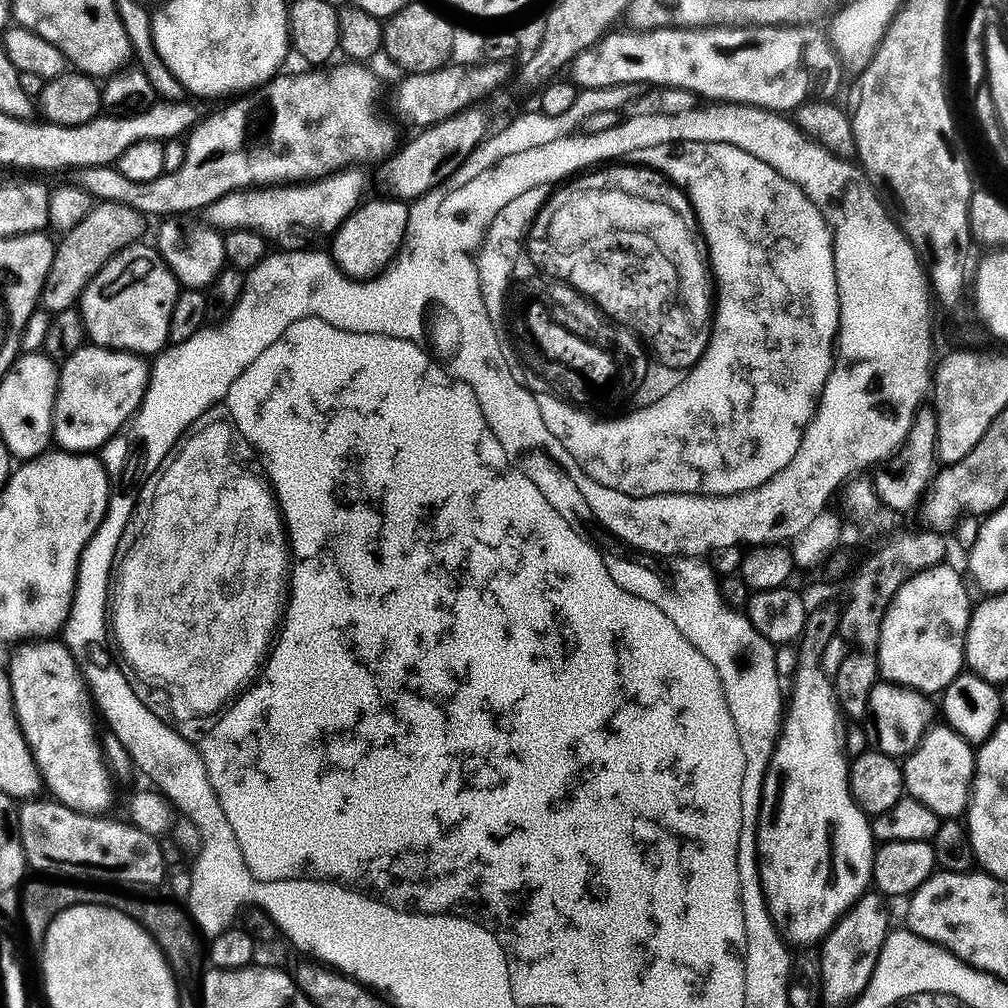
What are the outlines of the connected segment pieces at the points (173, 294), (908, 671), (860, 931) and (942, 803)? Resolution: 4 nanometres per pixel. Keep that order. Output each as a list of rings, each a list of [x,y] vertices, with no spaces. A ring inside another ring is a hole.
[[[133,246],[118,253],[92,279],[78,301],[84,332],[95,347],[132,352],[145,358],[155,357],[169,347],[170,322],[182,285],[159,251],[144,247]]]
[[[941,566],[918,574],[906,582],[902,590],[898,590],[890,610],[884,615],[880,639],[880,674],[887,683],[925,694],[940,694],[965,671],[964,644],[968,641],[968,624],[972,621],[974,600],[968,597],[969,585],[966,580],[964,585],[964,580],[961,573],[949,566]]]
[[[869,891],[824,937],[819,951],[821,950],[820,976],[824,979],[826,999],[844,1004],[847,1000],[863,997],[874,978],[874,970],[880,961],[888,933],[894,928],[892,916],[888,913],[888,904],[889,901],[879,892]]]
[[[933,726],[922,738],[911,756],[903,761],[904,786],[911,799],[930,806],[941,821],[963,817],[970,807],[972,784],[976,780],[976,752],[973,745],[963,740],[947,726]]]

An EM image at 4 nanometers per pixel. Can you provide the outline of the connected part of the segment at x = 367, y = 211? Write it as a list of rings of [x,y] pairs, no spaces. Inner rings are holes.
[[[391,198],[383,199],[369,199],[361,203],[356,213],[338,229],[331,241],[332,259],[351,280],[365,281],[379,276],[396,259],[406,238],[409,205]]]

